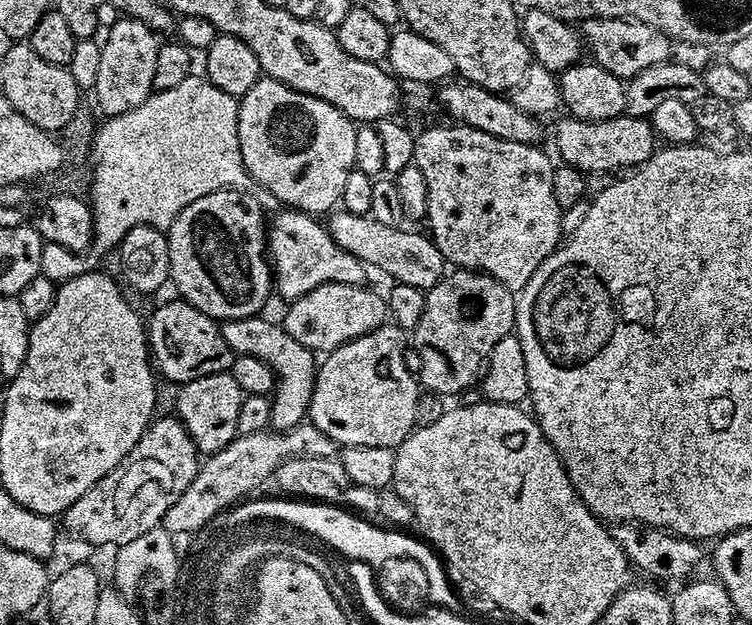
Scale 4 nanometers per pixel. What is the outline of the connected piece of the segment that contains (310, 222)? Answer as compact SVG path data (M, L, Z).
M284 210L284 213L281 214L280 217L277 218L276 221L271 221L270 227L267 229L266 232L266 248L267 251L270 253L270 263L274 269L274 288L275 291L278 293L280 292L280 296L282 299L286 300L285 302L293 302L295 300L300 300L304 295L310 294L311 291L315 290L316 287L320 287L323 284L328 283L346 283L346 284L357 284L357 285L363 285L365 283L369 269L366 267L366 265L360 261L358 258L354 257L354 255L348 253L346 250L342 248L342 246L338 246L338 244L335 242L334 238L331 237L331 234L329 232L329 229L325 227L325 225L322 223L320 225L321 221L319 219L313 218L309 213L306 212L297 212L295 210Z

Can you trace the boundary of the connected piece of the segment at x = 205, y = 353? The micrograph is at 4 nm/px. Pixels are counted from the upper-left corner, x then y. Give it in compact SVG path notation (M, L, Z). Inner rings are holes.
M185 302L164 304L146 324L146 335L157 369L176 386L207 376L222 376L233 371L238 357L226 342L221 325Z

